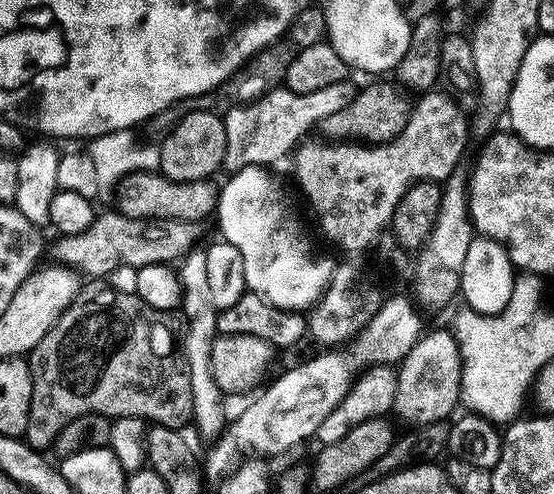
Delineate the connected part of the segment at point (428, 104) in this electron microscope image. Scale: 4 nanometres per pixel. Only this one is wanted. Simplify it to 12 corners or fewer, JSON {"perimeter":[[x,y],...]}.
{"perimeter":[[420,94],[388,143],[300,142],[319,231],[363,251],[415,183],[445,181],[467,115]]}

